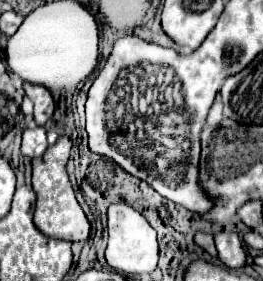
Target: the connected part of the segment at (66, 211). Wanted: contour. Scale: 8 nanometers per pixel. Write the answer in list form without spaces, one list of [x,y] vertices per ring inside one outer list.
[[[60,137],[54,145],[46,149],[46,153],[38,159],[32,159],[31,184],[38,195],[36,211],[34,211],[34,225],[50,237],[64,239],[64,241],[84,241],[90,235],[90,223],[80,207],[80,203],[74,197],[72,183],[66,173],[68,155],[72,149],[72,141],[68,137]]]

